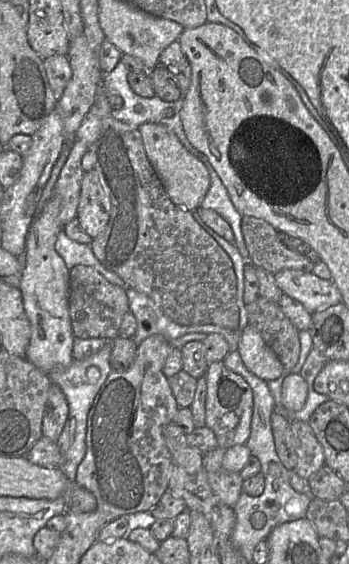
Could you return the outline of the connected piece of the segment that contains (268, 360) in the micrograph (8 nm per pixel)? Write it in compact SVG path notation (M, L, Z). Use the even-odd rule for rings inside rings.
M248 324L243 329L237 351L255 376L267 382L281 376L283 364L252 325Z

